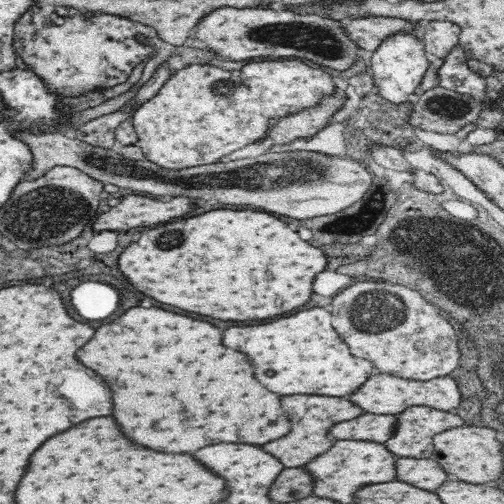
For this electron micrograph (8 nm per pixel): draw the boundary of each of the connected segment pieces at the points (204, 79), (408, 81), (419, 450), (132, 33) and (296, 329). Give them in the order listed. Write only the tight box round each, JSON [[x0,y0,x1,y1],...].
[[132,60,336,170],[370,33,426,104],[386,406,464,458],[14,6,156,96],[224,308,372,396]]

